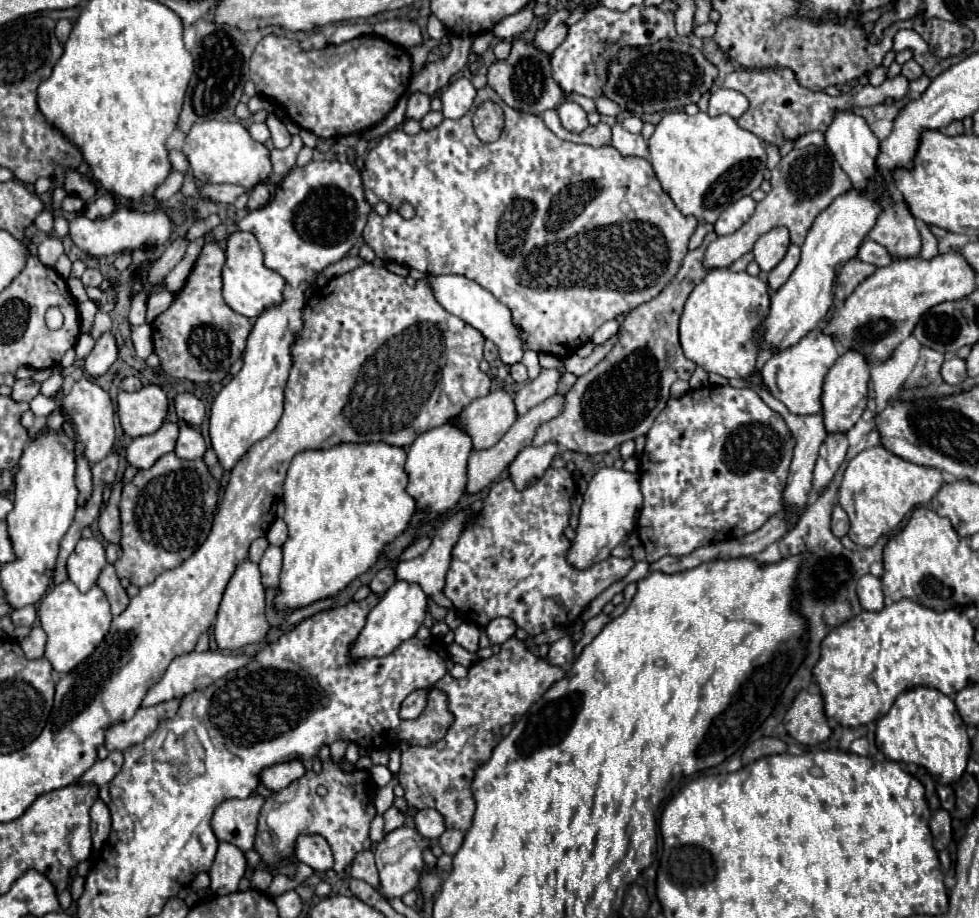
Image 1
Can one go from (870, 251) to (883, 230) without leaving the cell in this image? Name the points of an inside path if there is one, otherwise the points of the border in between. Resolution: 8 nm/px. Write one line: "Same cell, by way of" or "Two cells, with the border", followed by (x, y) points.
Two cells, with the border (868, 237), (871, 240), (874, 240), (875, 242), (881, 244), (881, 246), (884, 246), (896, 259)

